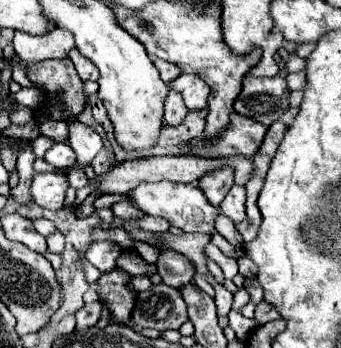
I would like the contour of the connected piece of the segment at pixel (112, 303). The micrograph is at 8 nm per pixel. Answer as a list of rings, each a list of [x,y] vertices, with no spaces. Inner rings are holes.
[[[118,269],[110,271],[108,275],[102,275],[98,279],[100,285],[100,299],[108,307],[110,319],[114,323],[130,323],[130,315],[134,309],[134,291],[126,287],[126,281],[130,279],[128,273],[120,273]]]

